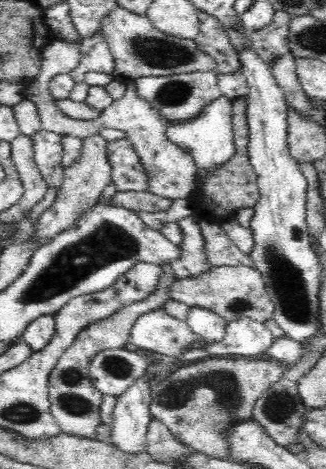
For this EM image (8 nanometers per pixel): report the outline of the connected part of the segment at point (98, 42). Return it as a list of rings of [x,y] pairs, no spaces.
[[[97,32],[91,38],[84,38],[80,52],[80,64],[70,73],[76,82],[83,82],[87,72],[114,75],[116,65],[104,34]]]

